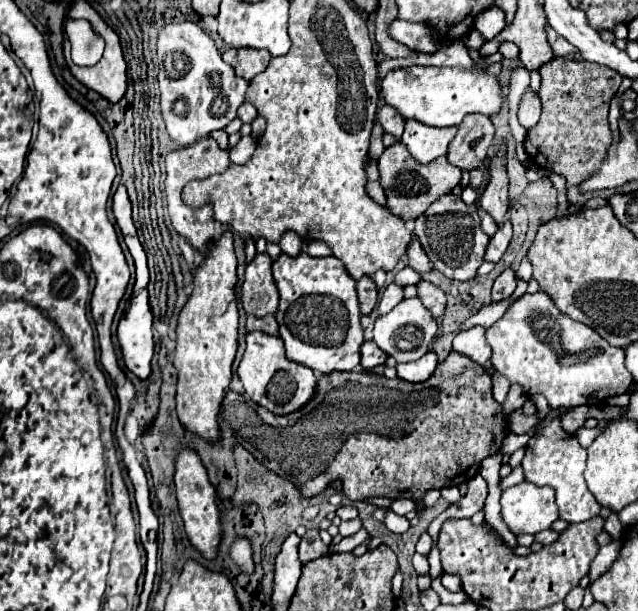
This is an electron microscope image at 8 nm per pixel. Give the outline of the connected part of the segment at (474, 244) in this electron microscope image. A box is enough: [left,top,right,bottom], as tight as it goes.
[415,193,489,281]

